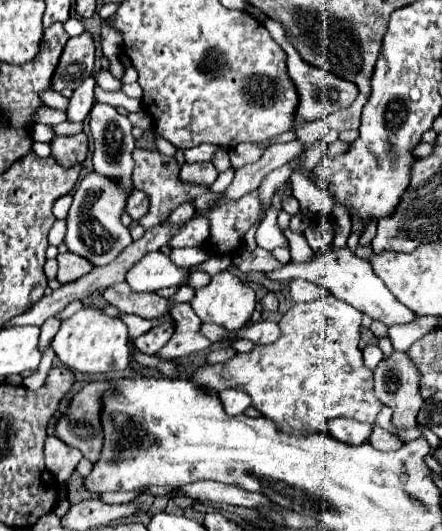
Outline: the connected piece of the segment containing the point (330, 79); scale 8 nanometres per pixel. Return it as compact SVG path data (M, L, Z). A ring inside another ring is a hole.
M265 19L263 23L267 27L267 31L271 33L271 37L283 47L283 51L287 53L287 65L289 65L289 77L293 79L297 91L299 91L299 107L297 107L297 115L303 117L303 119L321 119L321 117L327 117L331 115L333 111L337 109L345 109L353 103L353 83L351 81L345 81L345 79L339 79L337 75L329 73L329 71L323 71L319 67L313 67L313 65L307 65L301 61L297 49L291 45L291 41L287 39L287 33L283 29L283 25L275 19Z

